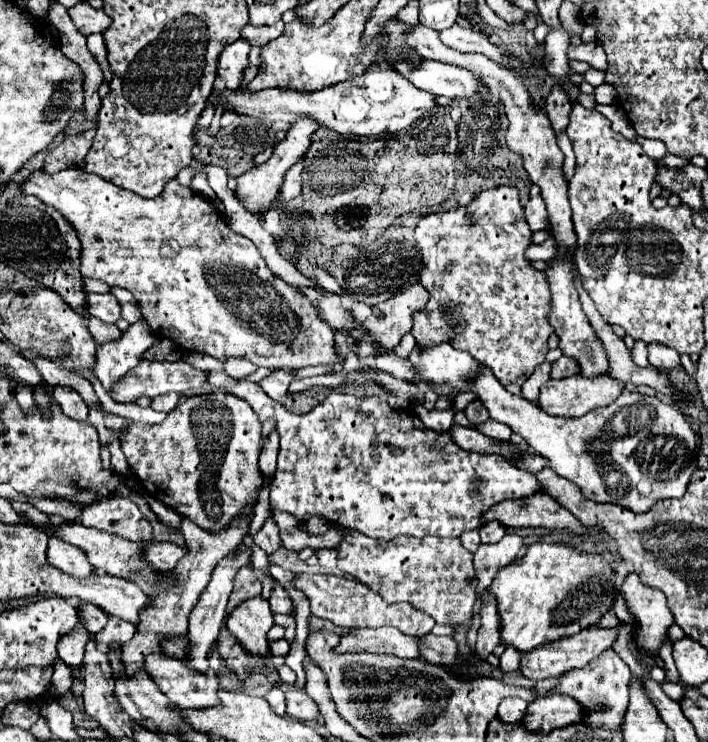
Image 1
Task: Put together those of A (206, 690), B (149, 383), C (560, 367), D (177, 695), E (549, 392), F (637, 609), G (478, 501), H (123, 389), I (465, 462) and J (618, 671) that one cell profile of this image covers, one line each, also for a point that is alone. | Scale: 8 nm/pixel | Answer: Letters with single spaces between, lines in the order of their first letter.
A D
B H
C
E
F
G I
J

